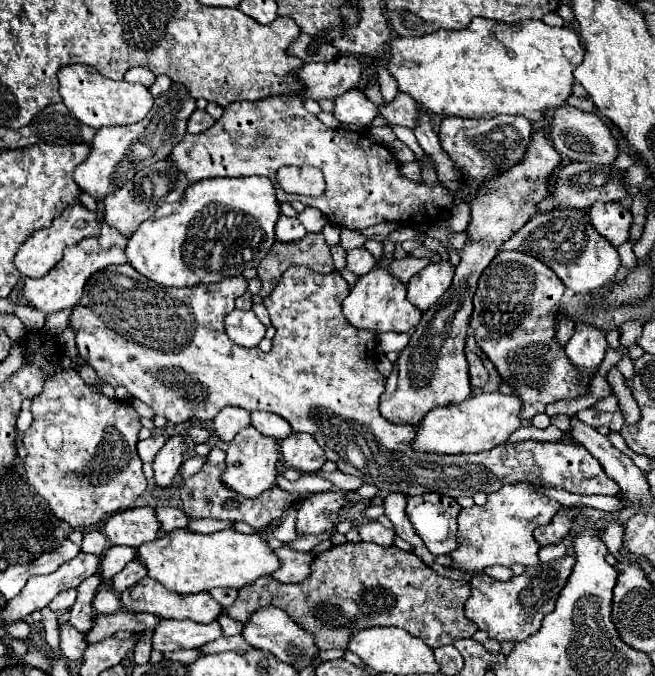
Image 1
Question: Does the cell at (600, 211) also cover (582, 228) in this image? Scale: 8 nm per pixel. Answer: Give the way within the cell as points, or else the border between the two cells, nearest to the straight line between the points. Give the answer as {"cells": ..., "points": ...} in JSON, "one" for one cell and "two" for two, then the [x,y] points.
{"cells":"two","points":[[588,209],[593,228],[617,247]]}

